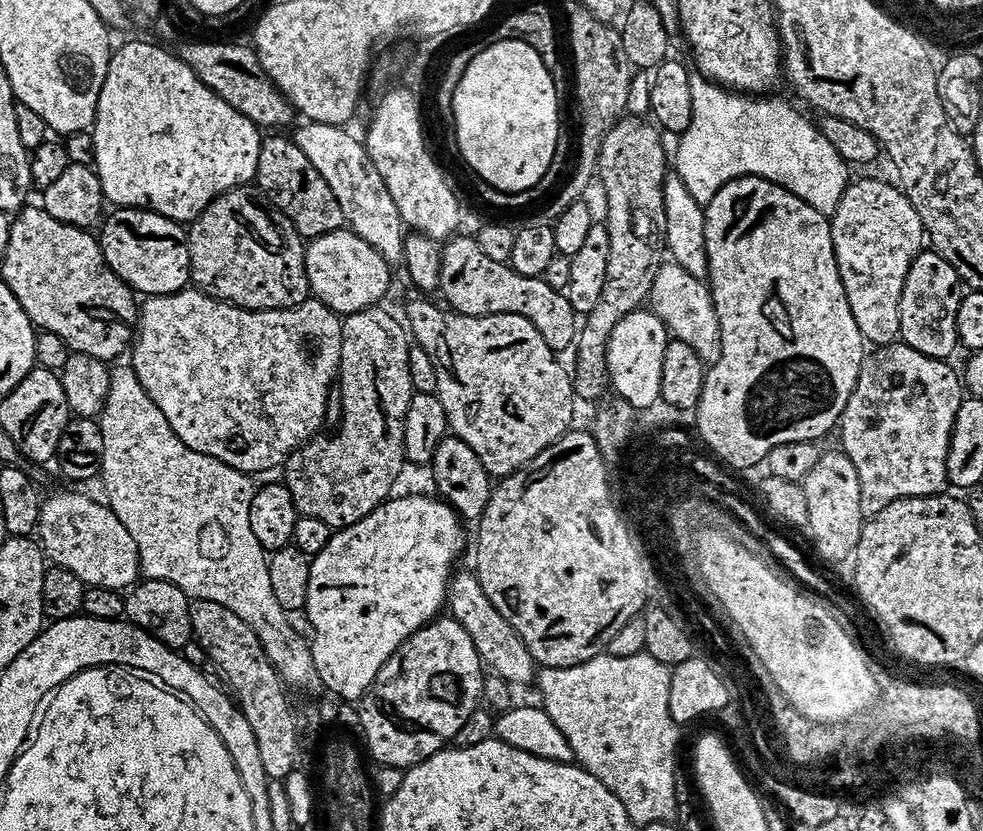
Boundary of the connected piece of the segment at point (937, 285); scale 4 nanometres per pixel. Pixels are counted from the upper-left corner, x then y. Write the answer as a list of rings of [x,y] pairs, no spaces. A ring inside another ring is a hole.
[[[931,250],[918,254],[909,270],[903,298],[901,300],[900,338],[919,353],[948,360],[958,349],[960,341],[957,330],[957,316],[961,295],[953,294],[958,286],[958,274],[945,255]]]

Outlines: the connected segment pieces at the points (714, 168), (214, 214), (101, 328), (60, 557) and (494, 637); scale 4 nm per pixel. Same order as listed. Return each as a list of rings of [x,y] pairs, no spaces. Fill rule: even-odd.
[[[723,86],[708,87],[712,88],[697,87],[693,91],[692,121],[679,137],[680,149],[676,156],[674,152],[675,175],[686,184],[686,189],[698,203],[707,206],[718,194],[718,190],[722,190],[732,181],[743,180],[746,176],[758,176],[761,180],[781,184],[787,192],[796,193],[798,198],[802,198],[802,202],[814,206],[814,210],[826,217],[833,217],[850,185],[850,164],[839,156],[829,137],[823,131],[820,133],[798,109],[791,108],[784,100],[757,98],[755,95],[741,94]]]
[[[241,185],[239,188],[234,188],[229,192],[219,196],[207,210],[203,212],[196,220],[194,220],[189,227],[188,233],[188,245],[190,246],[191,266],[192,266],[192,280],[199,289],[213,293],[214,296],[221,300],[226,300],[230,304],[239,306],[239,308],[250,309],[252,311],[268,311],[270,309],[290,309],[297,308],[298,305],[302,305],[308,299],[311,299],[311,288],[309,286],[309,274],[308,267],[305,264],[306,244],[300,232],[297,230],[293,223],[289,220],[286,222],[285,231],[286,238],[281,237],[281,233],[275,229],[274,222],[272,220],[267,207],[258,202],[258,198],[261,197],[261,190],[259,185]]]
[[[43,207],[27,208],[11,221],[9,248],[2,257],[2,278],[41,333],[53,332],[58,339],[64,340],[66,347],[72,348],[68,350],[73,353],[81,352],[105,362],[116,362],[112,360],[118,359],[127,348],[129,351],[138,328],[137,297],[124,281],[116,277],[106,262],[99,239],[95,235],[92,237],[91,231],[63,224]]]
[[[56,492],[40,505],[38,540],[49,561],[72,572],[91,588],[128,590],[141,579],[140,555],[130,530],[112,513],[107,503],[99,504],[80,492]]]
[[[457,571],[453,575],[450,581],[450,612],[473,638],[474,646],[483,663],[489,669],[492,667],[506,683],[513,684],[516,688],[528,688],[531,684],[533,687],[537,683],[538,665],[533,660],[530,650],[522,642],[514,626],[510,626],[510,622],[502,618],[502,614],[490,602],[490,598],[486,598],[475,571]]]

